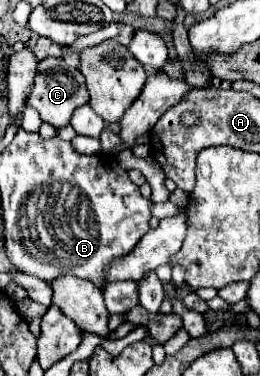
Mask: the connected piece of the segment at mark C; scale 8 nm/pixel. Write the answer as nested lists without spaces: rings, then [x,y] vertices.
[[[45,58],[37,66],[37,76],[33,82],[33,90],[27,96],[27,104],[33,106],[43,122],[53,124],[55,128],[61,128],[69,124],[69,118],[77,106],[83,106],[89,102],[89,92],[85,88],[83,76],[79,74],[77,68],[67,66],[61,58]]]

